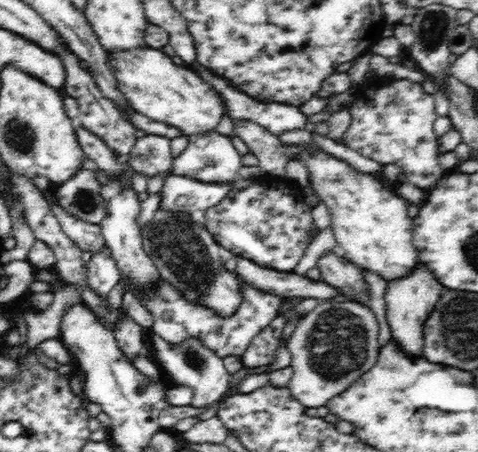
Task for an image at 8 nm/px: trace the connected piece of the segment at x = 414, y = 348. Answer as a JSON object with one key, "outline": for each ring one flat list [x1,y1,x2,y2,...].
{"outline":[[418,262,417,266,406,277,393,279,393,282,388,282,386,289,386,319,390,327,392,340,396,341,396,344,402,346,402,349,414,356,422,356,422,327,428,319,429,313,434,311,434,308,439,301,439,298,443,295,445,289,438,280,434,277,434,274,430,273,430,270,426,269,426,264]]}

